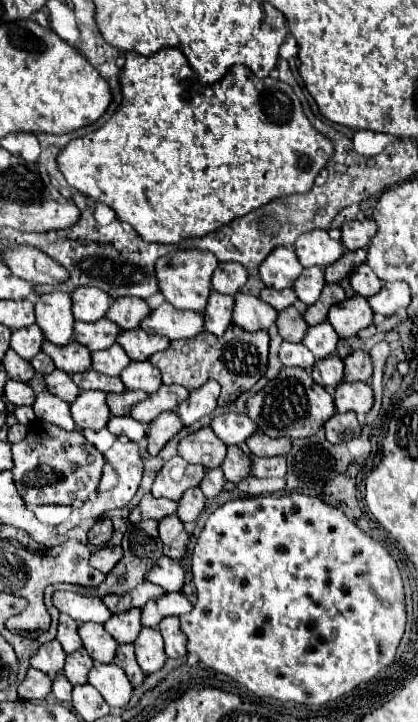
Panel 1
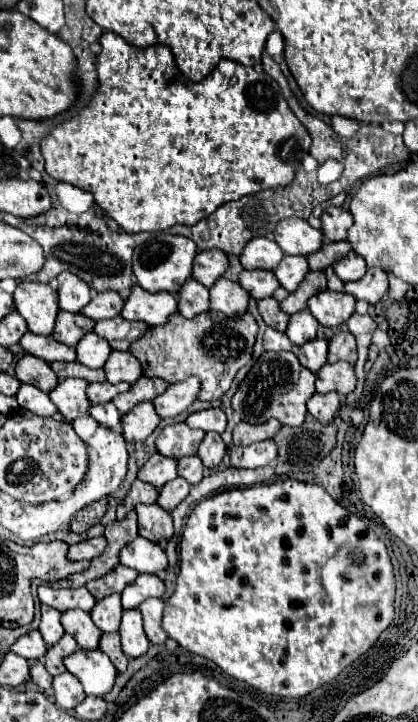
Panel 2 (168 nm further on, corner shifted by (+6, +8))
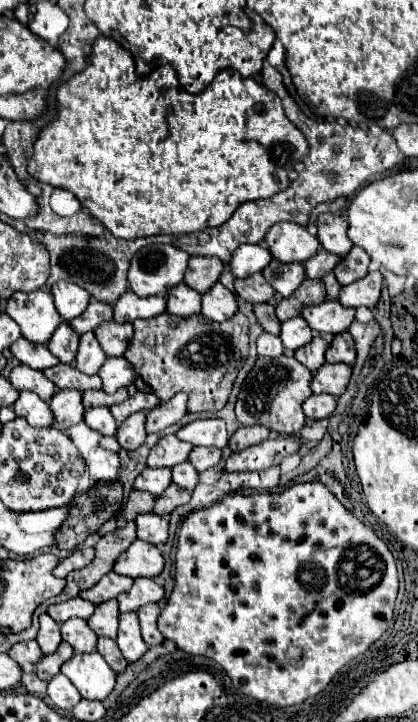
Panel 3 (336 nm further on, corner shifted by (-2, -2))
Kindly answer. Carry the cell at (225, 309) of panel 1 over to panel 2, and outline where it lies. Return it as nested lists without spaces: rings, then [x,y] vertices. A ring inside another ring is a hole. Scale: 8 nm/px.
[[[188,280],[188,284],[184,284],[184,288],[180,288],[178,296],[180,300],[180,314],[184,318],[196,318],[202,312],[210,310],[210,292],[206,286],[202,286],[196,280]]]

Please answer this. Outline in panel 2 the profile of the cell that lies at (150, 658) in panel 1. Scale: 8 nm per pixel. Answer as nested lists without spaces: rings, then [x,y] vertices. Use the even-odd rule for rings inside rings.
[[[138,610],[124,612],[120,636],[122,636],[122,650],[128,658],[144,656],[150,648],[150,642],[148,642],[146,632],[144,632],[144,622],[142,622],[142,616]]]

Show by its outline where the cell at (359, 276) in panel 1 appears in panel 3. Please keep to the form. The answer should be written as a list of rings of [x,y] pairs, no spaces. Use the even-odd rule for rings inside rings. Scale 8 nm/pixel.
[[[352,246],[352,250],[334,268],[334,276],[342,286],[356,282],[356,280],[364,278],[364,274],[368,272],[368,264],[370,264],[370,256],[364,254],[364,250],[360,250],[360,246]]]

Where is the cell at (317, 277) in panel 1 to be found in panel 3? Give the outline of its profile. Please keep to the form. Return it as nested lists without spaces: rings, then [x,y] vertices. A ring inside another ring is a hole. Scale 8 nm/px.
[[[272,260],[262,276],[266,278],[266,282],[280,294],[280,296],[290,296],[300,282],[304,280],[304,266],[300,262],[292,262],[292,264],[284,264],[284,262],[276,262]]]

